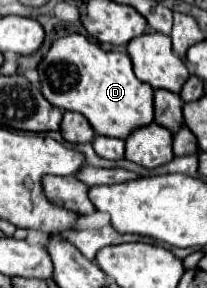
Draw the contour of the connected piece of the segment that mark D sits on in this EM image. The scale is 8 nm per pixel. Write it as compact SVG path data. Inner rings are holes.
M73 33L53 41L47 55L37 65L37 73L41 77L43 97L47 97L47 101L59 109L85 115L97 135L125 139L133 129L153 123L153 89L135 77L131 59L125 51L103 51L101 45L91 43L79 33Z

